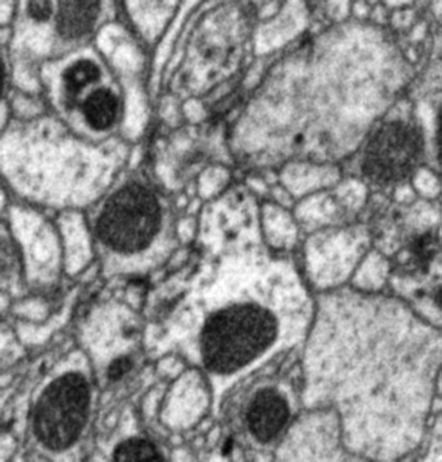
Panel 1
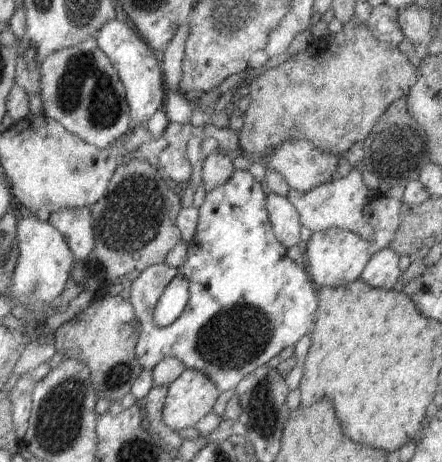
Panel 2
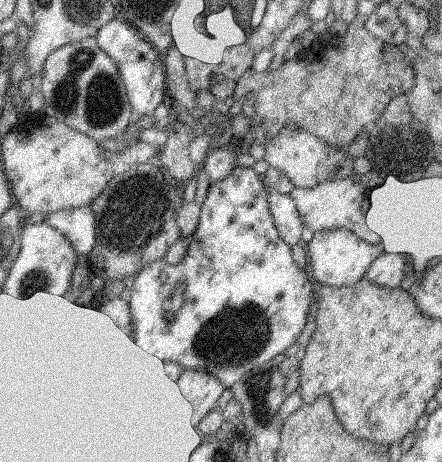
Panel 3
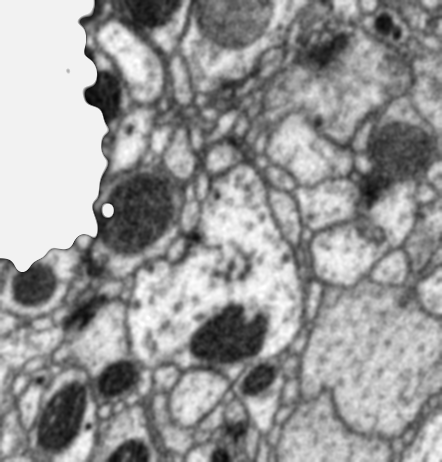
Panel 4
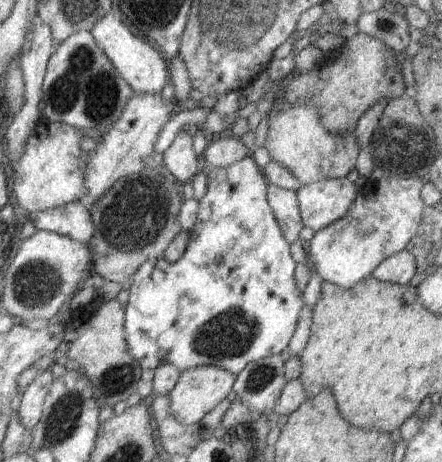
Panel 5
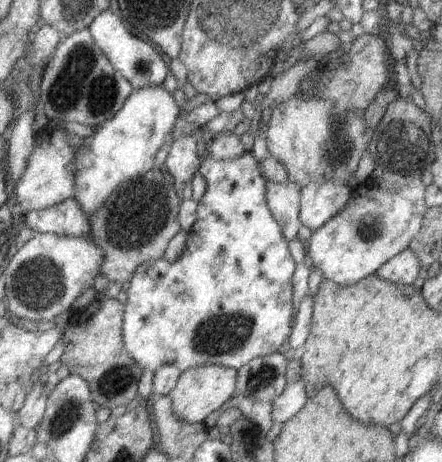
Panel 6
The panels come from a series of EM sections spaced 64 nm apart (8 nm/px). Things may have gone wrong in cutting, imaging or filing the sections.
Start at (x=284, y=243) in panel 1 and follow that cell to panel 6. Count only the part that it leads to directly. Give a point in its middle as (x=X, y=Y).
(x=285, y=198)

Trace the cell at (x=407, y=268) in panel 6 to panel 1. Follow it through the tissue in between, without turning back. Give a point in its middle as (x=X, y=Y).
(x=374, y=272)

